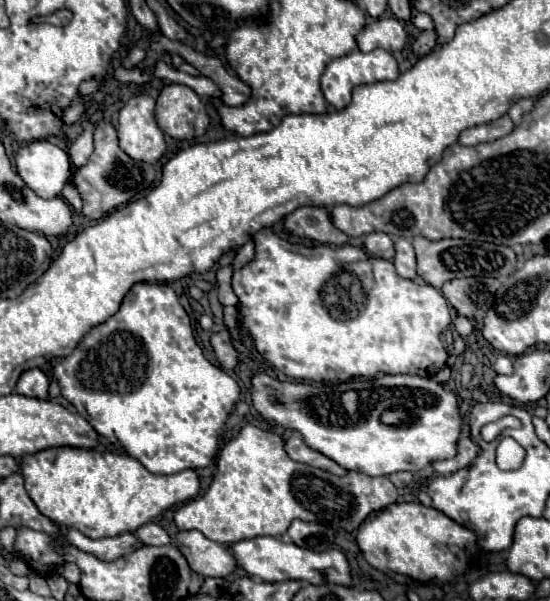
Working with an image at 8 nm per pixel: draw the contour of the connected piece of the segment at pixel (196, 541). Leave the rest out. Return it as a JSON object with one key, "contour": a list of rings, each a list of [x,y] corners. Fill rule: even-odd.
{"contour":[[[197,530],[179,532],[177,548],[187,558],[189,566],[201,576],[227,578],[237,568],[237,560],[229,546],[213,542]]]}

